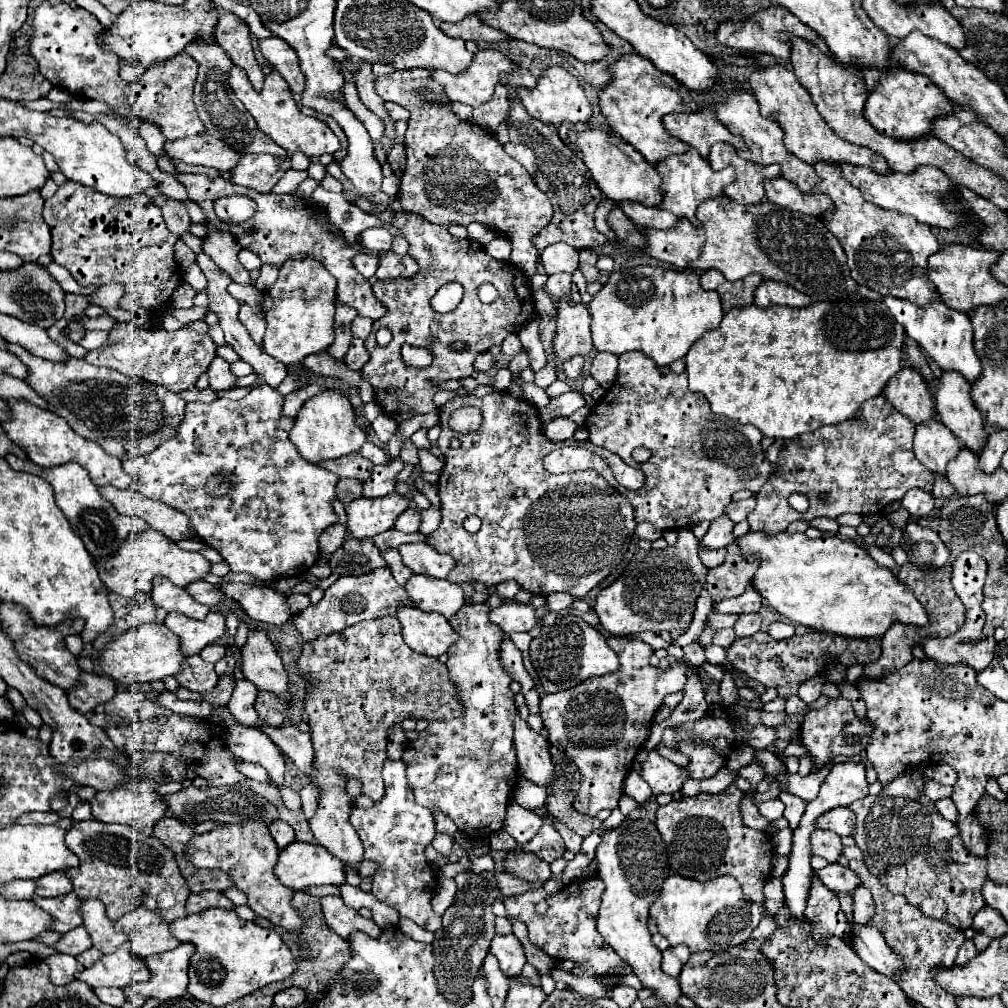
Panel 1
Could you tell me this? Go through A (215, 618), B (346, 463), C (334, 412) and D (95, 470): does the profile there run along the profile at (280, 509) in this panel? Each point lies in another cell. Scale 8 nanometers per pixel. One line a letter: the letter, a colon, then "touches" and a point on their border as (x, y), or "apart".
A: apart
B: touches (329, 471)
C: touches (297, 448)
D: touches (129, 475)

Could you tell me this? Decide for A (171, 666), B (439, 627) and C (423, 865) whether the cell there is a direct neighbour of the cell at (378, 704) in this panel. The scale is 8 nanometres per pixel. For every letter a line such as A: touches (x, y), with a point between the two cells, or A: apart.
A: apart
B: touches (407, 644)
C: touches (356, 832)

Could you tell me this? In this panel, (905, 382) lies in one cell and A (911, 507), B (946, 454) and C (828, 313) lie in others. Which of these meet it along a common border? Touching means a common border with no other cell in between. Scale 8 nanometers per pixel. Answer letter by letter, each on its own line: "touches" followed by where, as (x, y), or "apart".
A: apart
B: touches (927, 420)
C: touches (891, 378)

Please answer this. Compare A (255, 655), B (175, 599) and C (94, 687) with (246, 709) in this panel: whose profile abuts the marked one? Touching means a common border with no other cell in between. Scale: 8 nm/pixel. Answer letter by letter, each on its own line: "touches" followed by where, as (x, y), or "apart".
A: touches (252, 683)
B: apart
C: apart

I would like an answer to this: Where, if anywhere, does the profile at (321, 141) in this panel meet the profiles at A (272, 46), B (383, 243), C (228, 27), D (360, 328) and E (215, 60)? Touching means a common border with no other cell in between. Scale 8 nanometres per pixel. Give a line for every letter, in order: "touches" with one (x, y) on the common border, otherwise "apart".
A: touches (284, 79)
B: apart
C: touches (249, 80)
D: apart
E: touches (252, 115)

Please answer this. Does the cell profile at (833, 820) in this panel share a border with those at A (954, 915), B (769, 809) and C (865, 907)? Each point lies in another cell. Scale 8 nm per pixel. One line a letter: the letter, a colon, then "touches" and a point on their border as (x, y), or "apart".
A: touches (856, 819)
B: apart
C: apart

